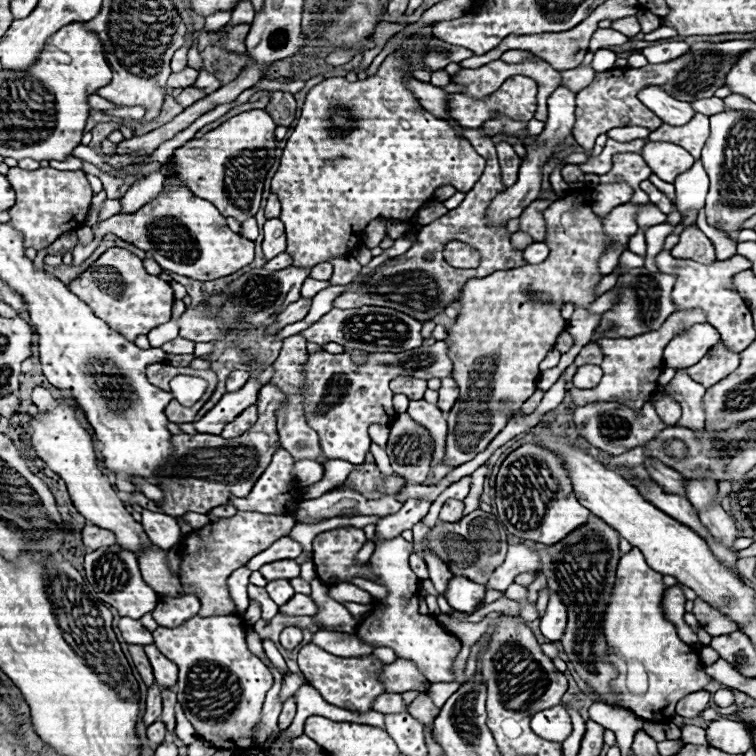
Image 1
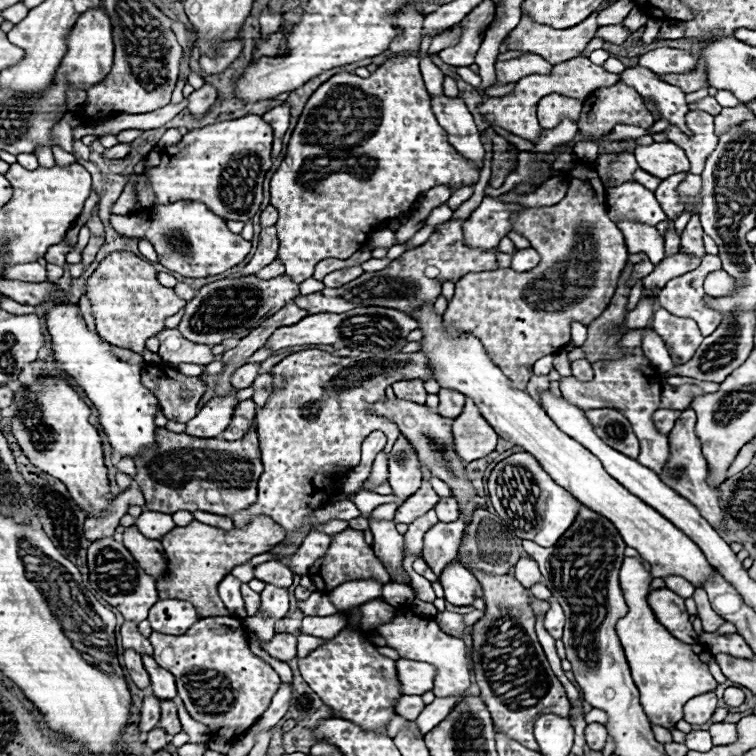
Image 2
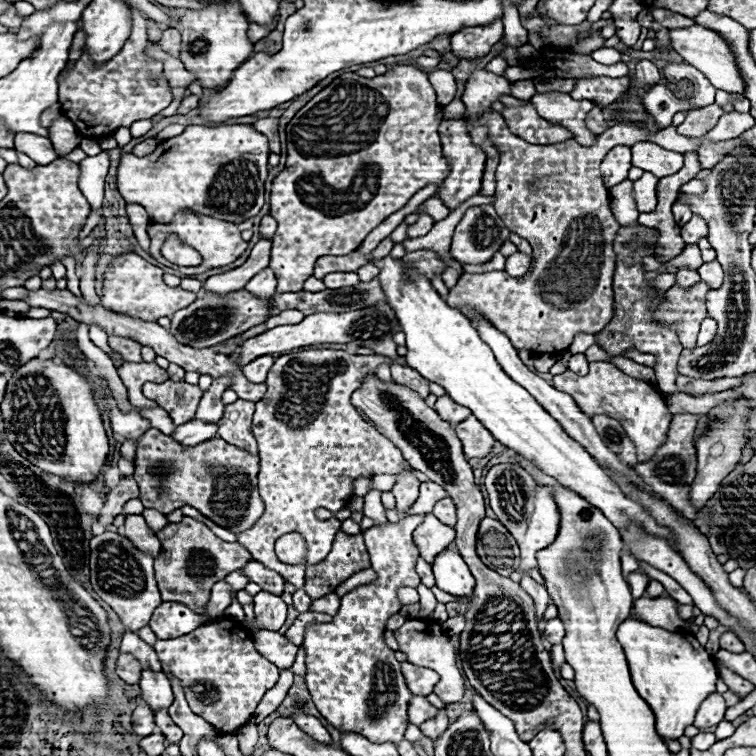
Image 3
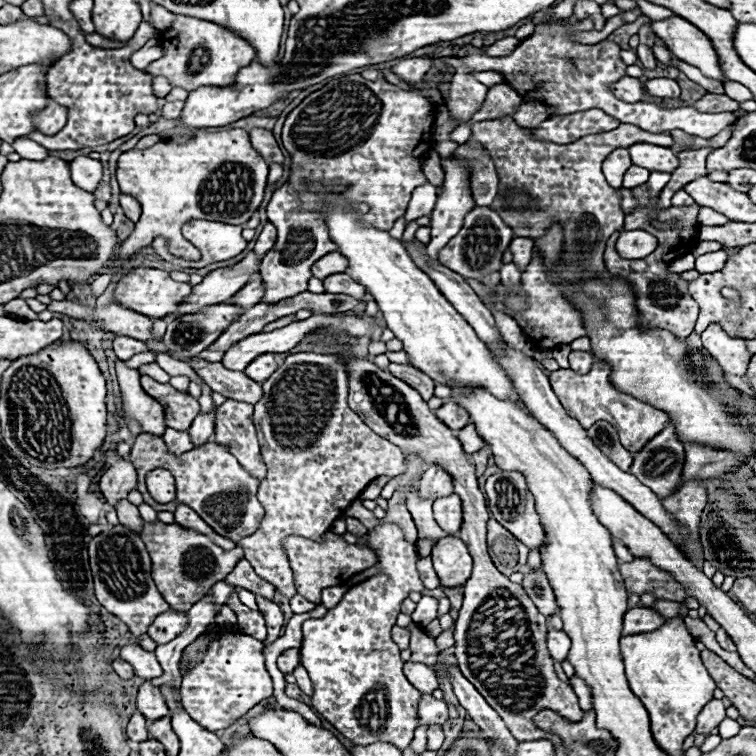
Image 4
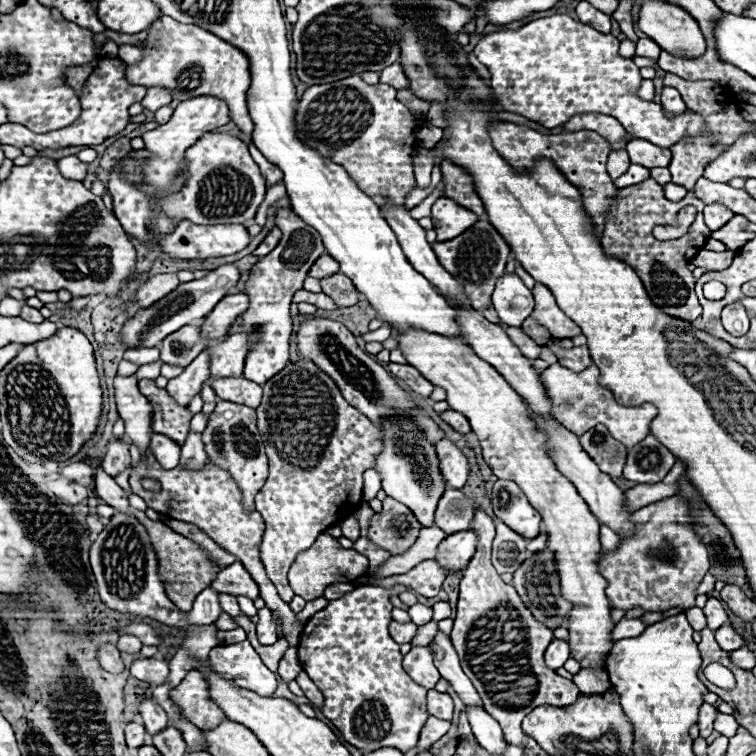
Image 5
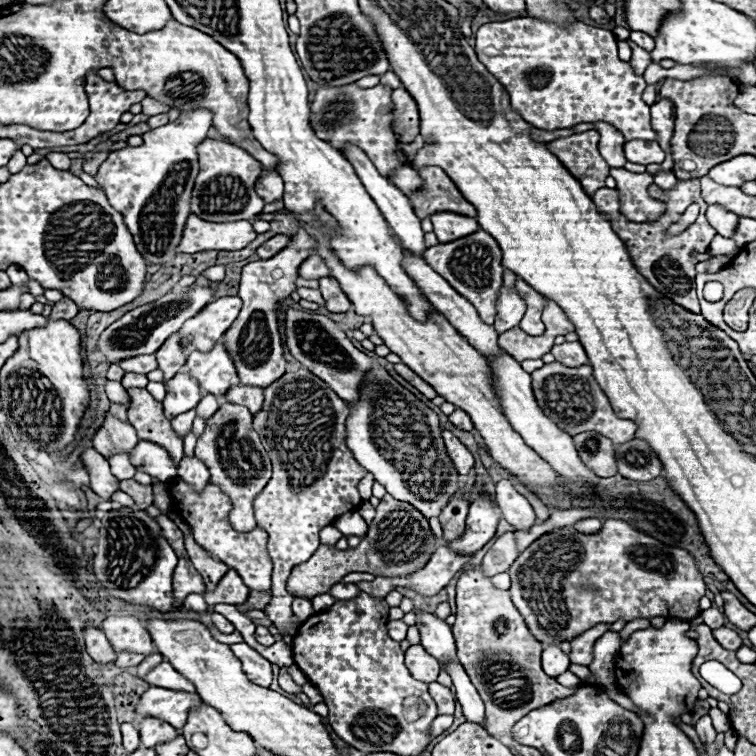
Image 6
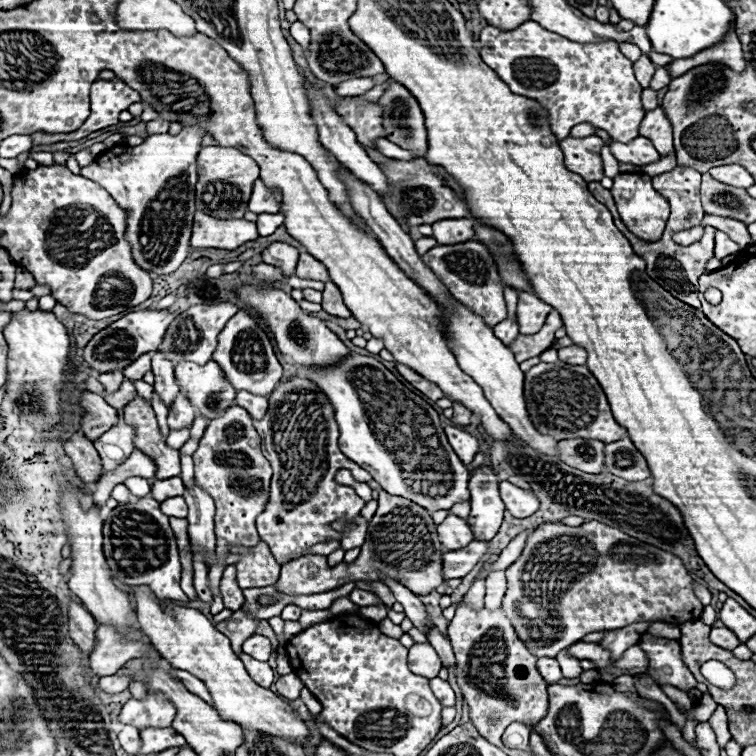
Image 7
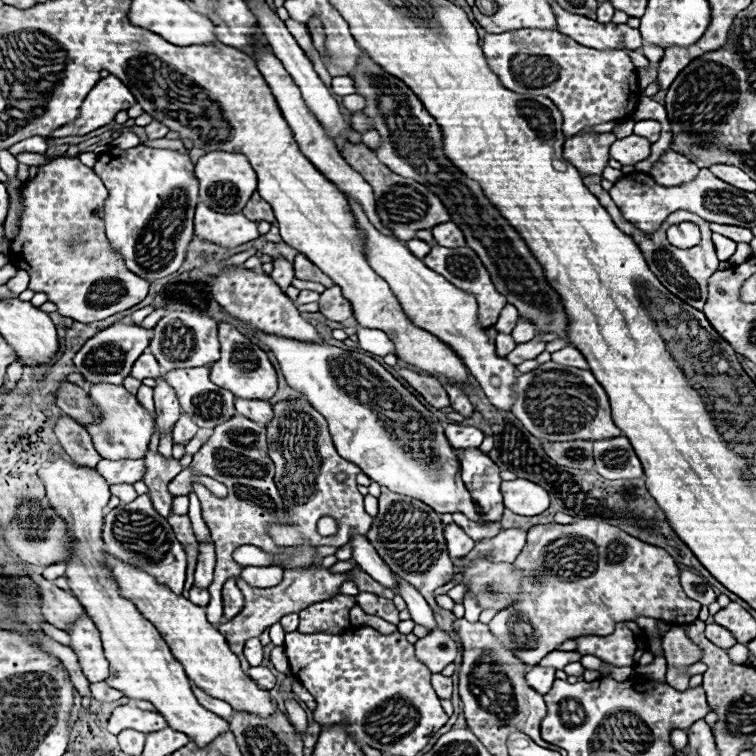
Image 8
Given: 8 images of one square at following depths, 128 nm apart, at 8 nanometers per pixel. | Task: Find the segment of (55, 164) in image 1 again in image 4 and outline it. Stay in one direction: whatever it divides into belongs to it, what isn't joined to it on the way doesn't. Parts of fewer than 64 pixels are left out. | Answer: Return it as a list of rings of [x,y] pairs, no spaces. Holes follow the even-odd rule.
[[[48,100],[48,106],[40,114],[34,116],[34,122],[36,122],[38,130],[46,136],[58,134],[64,128],[66,120],[68,120],[68,110],[60,104],[56,104],[54,100]]]

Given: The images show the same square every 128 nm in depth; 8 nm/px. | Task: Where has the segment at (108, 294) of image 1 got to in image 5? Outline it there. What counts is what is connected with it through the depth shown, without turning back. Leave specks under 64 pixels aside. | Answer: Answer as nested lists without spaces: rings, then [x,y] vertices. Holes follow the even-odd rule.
[[[156,274],[156,276],[150,276],[136,290],[136,304],[140,308],[150,308],[158,300],[166,298],[178,286],[180,286],[180,280],[178,280],[176,274]],[[136,346],[136,348],[126,350],[126,352],[124,352],[124,358],[126,358],[126,360],[132,360],[132,362],[148,364],[148,362],[158,360],[158,350],[150,350],[150,348],[146,348],[146,346]]]

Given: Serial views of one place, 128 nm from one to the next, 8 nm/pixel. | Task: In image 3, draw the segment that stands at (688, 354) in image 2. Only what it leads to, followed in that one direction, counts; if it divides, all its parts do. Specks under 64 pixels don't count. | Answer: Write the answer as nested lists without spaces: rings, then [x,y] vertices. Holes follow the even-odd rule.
[[[698,282],[694,288],[688,290],[672,286],[654,314],[656,322],[670,326],[678,334],[684,348],[696,348],[700,322],[706,318],[704,294],[708,290],[710,286],[704,282]]]

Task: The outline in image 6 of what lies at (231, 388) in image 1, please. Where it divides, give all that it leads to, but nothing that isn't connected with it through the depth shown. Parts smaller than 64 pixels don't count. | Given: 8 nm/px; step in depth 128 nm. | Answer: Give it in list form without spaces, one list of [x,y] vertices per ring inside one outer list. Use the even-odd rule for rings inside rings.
[[[296,228],[294,236],[290,238],[284,250],[280,250],[268,260],[256,260],[244,266],[240,292],[238,292],[244,304],[236,322],[224,334],[224,344],[232,354],[242,384],[264,388],[268,386],[268,382],[274,382],[276,378],[280,378],[280,374],[284,374],[286,358],[280,338],[278,310],[284,304],[284,300],[296,290],[298,268],[314,252],[314,248],[316,248],[316,240],[304,228]]]

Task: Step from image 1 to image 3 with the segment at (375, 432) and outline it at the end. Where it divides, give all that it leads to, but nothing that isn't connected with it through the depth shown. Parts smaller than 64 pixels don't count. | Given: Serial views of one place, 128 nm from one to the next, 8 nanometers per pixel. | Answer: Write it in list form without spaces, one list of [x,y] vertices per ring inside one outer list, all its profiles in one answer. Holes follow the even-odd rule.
[[[374,474],[363,476],[358,478],[354,483],[354,490],[352,493],[352,499],[356,497],[364,497],[371,491],[371,481]]]

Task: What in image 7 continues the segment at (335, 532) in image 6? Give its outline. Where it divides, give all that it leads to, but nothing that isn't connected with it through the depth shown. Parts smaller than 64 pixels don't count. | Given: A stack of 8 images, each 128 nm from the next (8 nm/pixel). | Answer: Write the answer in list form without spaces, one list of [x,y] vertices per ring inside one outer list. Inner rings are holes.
[[[328,540],[328,542],[320,542],[320,544],[312,546],[312,550],[306,550],[306,552],[308,552],[308,554],[314,552],[314,554],[324,554],[324,556],[328,556],[328,554],[334,552],[336,548],[340,548],[340,542],[338,542],[338,540]]]

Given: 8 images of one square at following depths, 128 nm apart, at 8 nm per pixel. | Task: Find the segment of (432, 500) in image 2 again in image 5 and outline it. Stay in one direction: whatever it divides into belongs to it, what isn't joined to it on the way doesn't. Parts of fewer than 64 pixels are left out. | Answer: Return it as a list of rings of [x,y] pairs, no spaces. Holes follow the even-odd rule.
[[[446,438],[444,442],[436,444],[436,456],[446,486],[460,490],[468,478],[468,462],[464,454]]]

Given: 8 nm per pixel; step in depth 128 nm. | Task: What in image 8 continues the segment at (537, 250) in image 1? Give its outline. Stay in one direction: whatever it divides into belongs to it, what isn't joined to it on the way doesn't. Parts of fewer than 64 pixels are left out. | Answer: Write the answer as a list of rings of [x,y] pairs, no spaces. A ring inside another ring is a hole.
[[[498,332],[496,334],[496,348],[498,348],[498,354],[508,354],[512,352],[512,348],[516,348],[516,342],[512,338],[512,334],[504,334],[504,332]]]

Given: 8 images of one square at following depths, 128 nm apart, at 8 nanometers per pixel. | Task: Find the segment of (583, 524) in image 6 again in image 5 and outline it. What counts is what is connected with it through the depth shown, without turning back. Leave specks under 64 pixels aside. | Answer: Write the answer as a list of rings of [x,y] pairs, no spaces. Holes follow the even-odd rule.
[[[602,524],[600,526],[600,544],[604,546],[604,550],[616,550],[620,546],[620,538],[608,526]]]

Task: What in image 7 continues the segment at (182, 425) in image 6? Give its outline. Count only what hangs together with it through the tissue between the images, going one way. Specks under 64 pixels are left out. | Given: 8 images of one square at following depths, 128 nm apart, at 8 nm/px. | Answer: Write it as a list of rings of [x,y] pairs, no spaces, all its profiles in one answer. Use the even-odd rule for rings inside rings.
[[[182,428],[182,430],[170,430],[168,434],[168,444],[172,448],[182,448],[186,444],[186,440],[190,438],[190,428]]]

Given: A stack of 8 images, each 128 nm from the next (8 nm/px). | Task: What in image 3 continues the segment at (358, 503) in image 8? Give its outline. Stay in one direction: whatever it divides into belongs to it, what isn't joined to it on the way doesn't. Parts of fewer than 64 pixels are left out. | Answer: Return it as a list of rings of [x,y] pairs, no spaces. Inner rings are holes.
[[[302,350],[280,356],[266,378],[266,394],[256,404],[254,412],[254,436],[258,440],[260,450],[260,476],[258,476],[258,492],[264,502],[264,514],[254,522],[252,528],[238,534],[238,542],[252,554],[256,562],[264,562],[264,566],[276,570],[278,574],[284,574],[286,582],[294,584],[296,588],[304,586],[304,570],[308,564],[316,564],[326,558],[330,552],[332,540],[336,532],[340,530],[340,522],[336,518],[320,520],[316,518],[318,508],[326,508],[330,512],[338,512],[344,508],[352,496],[354,478],[360,478],[364,474],[398,474],[400,468],[404,468],[404,458],[400,450],[394,446],[392,440],[388,440],[384,434],[380,434],[372,424],[362,420],[358,410],[352,406],[352,394],[362,388],[364,378],[370,374],[376,374],[380,364],[404,364],[404,358],[398,356],[396,360],[380,354],[360,356],[360,354],[348,354],[344,350]],[[290,532],[298,532],[306,542],[306,562],[302,564],[284,564],[274,554],[274,542]]]

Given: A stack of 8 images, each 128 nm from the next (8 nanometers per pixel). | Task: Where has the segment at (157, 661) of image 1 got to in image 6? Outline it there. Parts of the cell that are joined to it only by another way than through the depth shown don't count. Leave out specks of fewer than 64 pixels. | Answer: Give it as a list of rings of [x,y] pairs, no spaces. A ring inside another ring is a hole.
[[[142,718],[140,720],[140,738],[142,738],[142,746],[154,748],[160,742],[168,742],[172,738],[178,736],[178,730],[172,728],[168,722],[162,722],[160,718]]]

